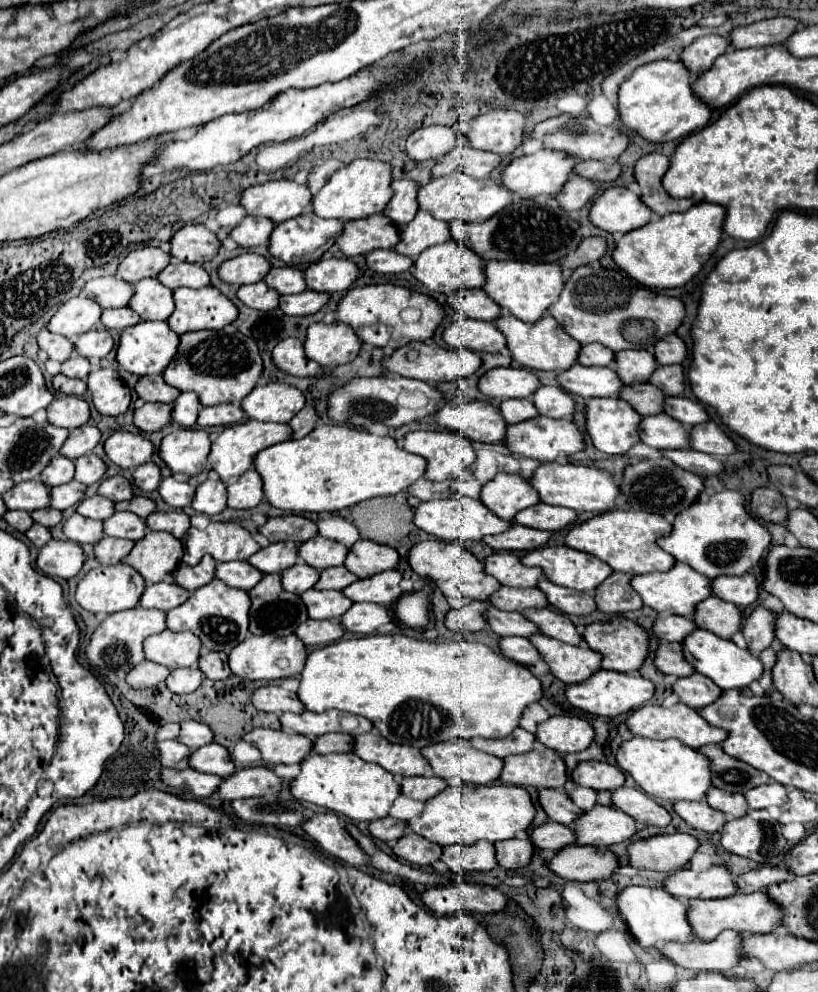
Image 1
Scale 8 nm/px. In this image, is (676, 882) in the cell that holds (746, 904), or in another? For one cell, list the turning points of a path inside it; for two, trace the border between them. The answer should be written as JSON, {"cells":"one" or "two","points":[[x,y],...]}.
{"cells":"two","points":[[685,901],[694,898],[704,900],[724,899],[725,897],[730,897],[731,895],[734,895],[737,892]]}

